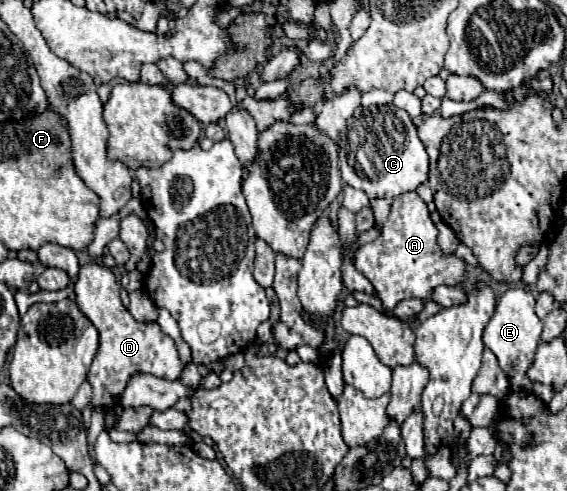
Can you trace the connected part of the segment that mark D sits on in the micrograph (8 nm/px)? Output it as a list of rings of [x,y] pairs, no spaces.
[[[94,261],[84,263],[74,283],[74,295],[78,309],[82,309],[82,313],[92,321],[92,325],[100,333],[100,347],[88,373],[88,381],[94,389],[92,405],[102,405],[106,407],[106,411],[116,407],[120,393],[126,387],[126,381],[134,373],[152,373],[160,379],[170,381],[180,377],[184,365],[178,357],[178,349],[172,337],[164,335],[158,323],[138,323],[124,309],[120,301],[120,285],[116,283],[116,277],[108,267],[98,265]]]

